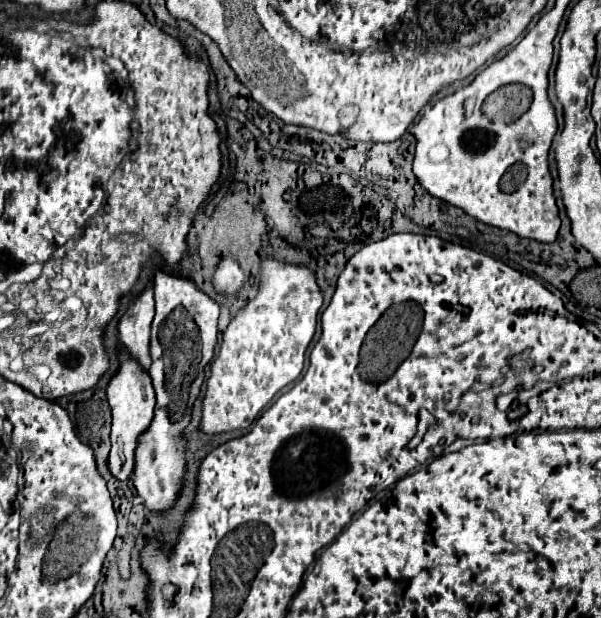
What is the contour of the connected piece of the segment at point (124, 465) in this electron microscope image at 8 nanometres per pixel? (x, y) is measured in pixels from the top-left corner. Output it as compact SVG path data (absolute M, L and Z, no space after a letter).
M121 351L121 367L113 375L109 387L107 387L107 399L113 411L113 427L111 427L111 453L109 453L109 471L119 481L129 481L135 469L135 449L139 443L139 437L149 429L153 421L153 409L155 409L155 393L149 375L143 375L135 363L131 363L131 355L127 351Z

